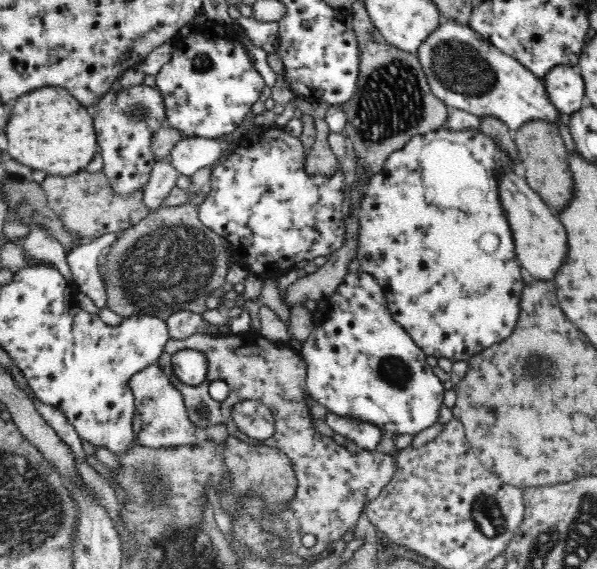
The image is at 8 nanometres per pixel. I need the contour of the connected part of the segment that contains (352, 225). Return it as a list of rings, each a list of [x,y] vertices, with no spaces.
[[[351,205],[351,213],[349,219],[346,221],[346,244],[343,243],[343,246],[341,249],[337,249],[335,253],[332,253],[330,256],[328,256],[328,262],[321,268],[318,268],[316,272],[312,274],[307,274],[306,276],[297,278],[296,281],[289,285],[287,289],[285,289],[285,297],[283,297],[283,300],[285,302],[285,305],[288,308],[293,308],[295,306],[303,306],[307,301],[317,301],[318,303],[322,303],[322,300],[330,296],[337,288],[339,288],[339,285],[344,281],[345,276],[348,274],[348,263],[353,261],[356,257],[356,249],[357,249],[357,233],[359,233],[358,229],[358,215],[355,216],[352,215],[352,205]]]

